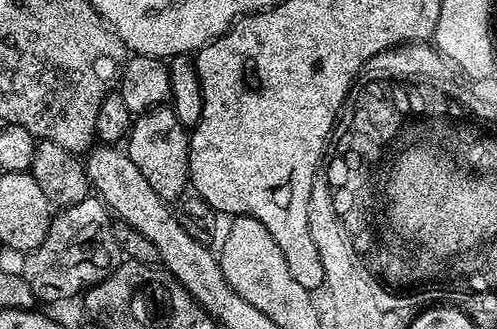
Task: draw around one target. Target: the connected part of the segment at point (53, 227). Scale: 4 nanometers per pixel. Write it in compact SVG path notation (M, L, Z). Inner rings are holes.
M88 197L85 201L77 201L77 205L62 208L52 218L49 233L45 233L45 241L37 245L37 249L26 252L22 256L21 273L25 281L29 281L29 289L33 289L36 300L58 305L63 298L82 296L88 287L94 286L105 278L121 262L121 252L113 237L113 216L98 197Z

